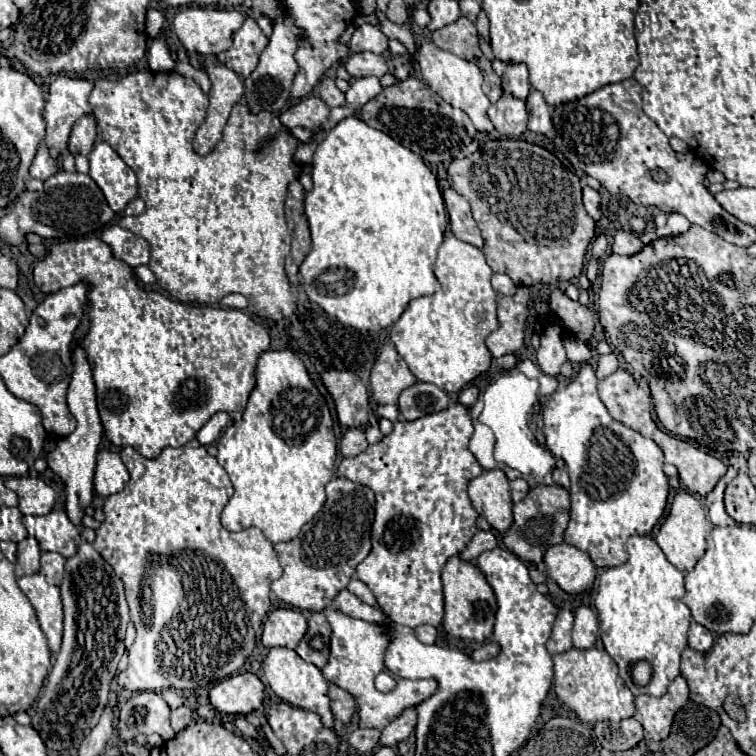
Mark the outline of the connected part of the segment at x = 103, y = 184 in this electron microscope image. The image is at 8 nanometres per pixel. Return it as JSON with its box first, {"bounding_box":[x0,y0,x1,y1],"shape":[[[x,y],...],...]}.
{"bounding_box":[90,141,138,213],"shape":[[[106,141],[96,143],[90,153],[90,177],[102,189],[114,213],[122,213],[138,195],[136,173]]]}

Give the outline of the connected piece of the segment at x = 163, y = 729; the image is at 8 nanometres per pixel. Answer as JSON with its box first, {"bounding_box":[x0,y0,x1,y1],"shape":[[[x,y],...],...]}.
{"bounding_box":[116,691,174,743],"shape":[[[152,691],[136,693],[120,707],[116,729],[122,743],[132,741],[138,733],[160,733],[166,741],[174,737],[174,731],[170,729],[170,707],[158,693]]]}

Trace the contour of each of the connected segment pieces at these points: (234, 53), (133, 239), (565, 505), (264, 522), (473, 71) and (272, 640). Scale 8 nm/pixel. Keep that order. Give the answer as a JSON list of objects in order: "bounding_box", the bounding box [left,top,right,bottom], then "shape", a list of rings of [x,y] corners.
[{"bounding_box":[218,19,268,77],"shape":[[[246,19],[244,25],[234,33],[234,45],[220,53],[218,59],[230,67],[238,77],[248,77],[258,63],[260,51],[268,45],[268,37],[262,35],[260,27],[254,19]]]},{"bounding_box":[102,225,150,269],"shape":[[[110,225],[102,231],[102,241],[112,249],[112,255],[132,269],[138,265],[146,265],[150,261],[150,245],[140,235],[134,235],[120,225]]]},{"bounding_box":[504,485,570,571],"shape":[[[536,485],[530,489],[530,493],[514,505],[514,523],[504,533],[504,545],[522,561],[528,561],[536,565],[540,571],[544,569],[542,557],[548,547],[558,545],[564,541],[564,531],[568,527],[570,519],[570,493],[564,487],[558,485]]]},{"bounding_box":[218,349,336,543],"shape":[[[270,349],[258,357],[256,385],[250,393],[242,419],[226,427],[218,443],[218,463],[226,469],[234,495],[222,511],[222,525],[228,531],[258,527],[272,543],[294,539],[302,525],[308,523],[324,505],[324,487],[336,471],[336,435],[330,407],[324,395],[316,389],[304,363],[290,349]]]},{"bounding_box":[416,43,494,133],"shape":[[[424,43],[420,47],[416,59],[418,59],[418,65],[422,69],[424,83],[428,83],[428,87],[432,87],[432,91],[436,91],[452,107],[462,109],[472,119],[472,123],[474,123],[474,127],[478,131],[482,131],[482,133],[494,131],[494,125],[492,125],[492,121],[486,115],[486,111],[490,107],[490,101],[488,101],[488,97],[482,91],[482,73],[480,73],[480,69],[474,63],[456,57],[456,55],[436,47],[434,43]]]},{"bounding_box":[262,609,308,649],"shape":[[[276,609],[264,621],[262,645],[294,649],[308,629],[306,617],[298,609]]]}]

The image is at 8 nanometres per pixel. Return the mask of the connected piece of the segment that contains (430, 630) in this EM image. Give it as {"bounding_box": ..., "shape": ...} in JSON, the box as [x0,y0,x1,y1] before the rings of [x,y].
{"bounding_box":[416,625,438,643],"shape":[[[424,625],[424,627],[418,627],[416,629],[416,637],[422,641],[422,643],[436,643],[436,637],[438,637],[438,631],[434,629],[434,627],[428,627],[428,625]]]}

